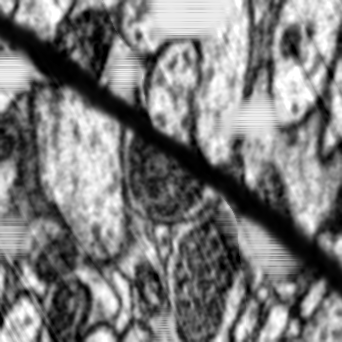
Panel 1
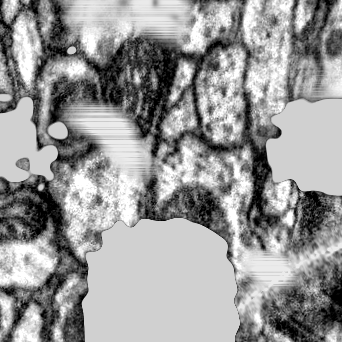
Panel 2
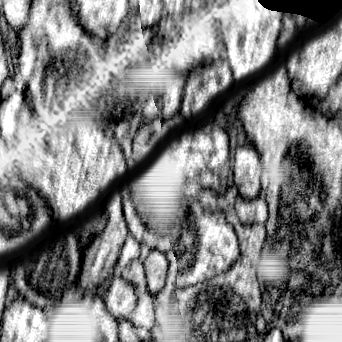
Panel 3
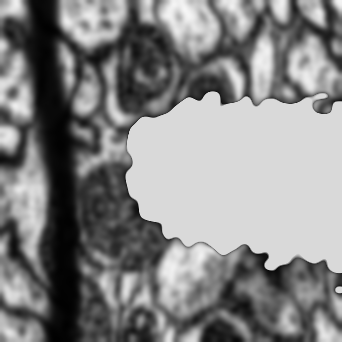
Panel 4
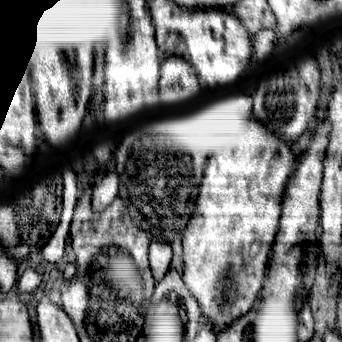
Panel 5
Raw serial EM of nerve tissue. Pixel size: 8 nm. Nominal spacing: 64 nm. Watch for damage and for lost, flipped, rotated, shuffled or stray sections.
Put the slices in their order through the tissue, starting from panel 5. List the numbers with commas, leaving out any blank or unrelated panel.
5, 4, 1, 2, 3

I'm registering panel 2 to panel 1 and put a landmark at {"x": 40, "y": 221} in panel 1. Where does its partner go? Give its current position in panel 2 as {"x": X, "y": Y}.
{"x": 73, "y": 283}

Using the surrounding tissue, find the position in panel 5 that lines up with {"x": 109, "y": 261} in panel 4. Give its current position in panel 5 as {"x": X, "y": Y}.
{"x": 143, "y": 231}

